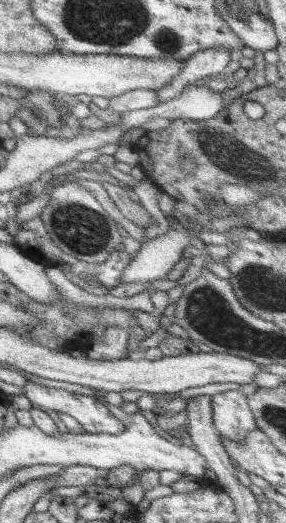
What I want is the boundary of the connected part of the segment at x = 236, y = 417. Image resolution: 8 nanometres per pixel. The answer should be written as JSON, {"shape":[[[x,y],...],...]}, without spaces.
{"shape":[[[221,392],[211,396],[212,423],[221,439],[243,441],[257,428],[248,407],[248,395],[242,392]]]}

